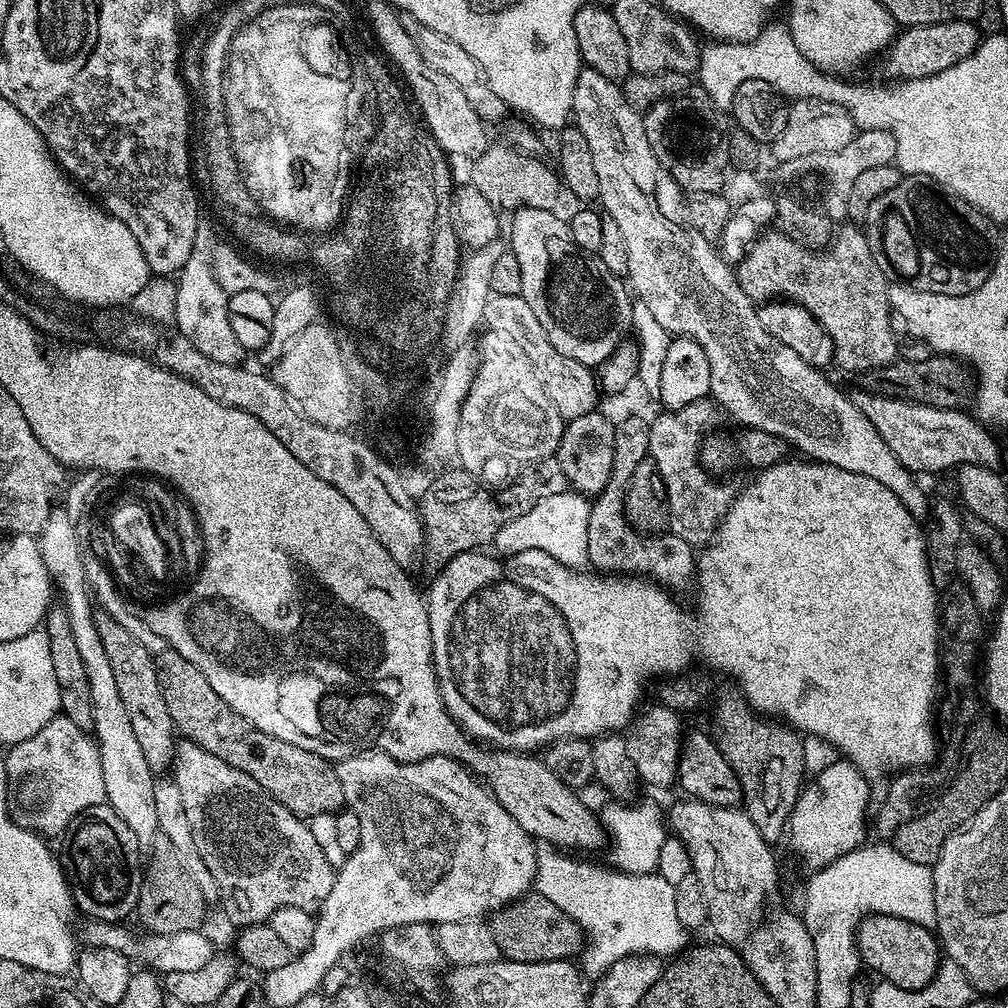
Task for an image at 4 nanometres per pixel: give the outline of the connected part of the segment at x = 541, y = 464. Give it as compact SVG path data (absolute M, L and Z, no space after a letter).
M547 456L544 460L538 460L534 464L529 464L523 469L524 472L520 476L517 484L512 484L504 492L504 497L500 501L496 501L492 497L492 492L488 488L480 485L481 481L477 477L463 470L455 470L456 472L444 472L428 489L424 492L424 497L419 497L418 507L420 509L420 520L424 524L424 542L427 551L432 551L434 555L440 559L440 562L452 560L458 554L470 552L473 550L483 549L483 544L491 545L496 539L498 530L502 530L502 526L506 522L510 522L514 518L518 518L526 510L530 510L540 501L542 496L548 494L562 494L569 491L570 485L566 474L562 470L562 466L556 461L555 456Z

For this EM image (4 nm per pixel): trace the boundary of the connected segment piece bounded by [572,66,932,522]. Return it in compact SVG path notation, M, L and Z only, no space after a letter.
M587 66L581 67L578 74L578 82L574 86L574 102L572 103L572 116L574 117L575 127L582 130L582 134L586 134L586 143L590 145L590 151L594 158L594 167L598 174L598 186L600 187L599 203L604 203L603 211L606 213L608 220L618 222L618 230L622 230L622 238L626 242L626 262L628 270L626 273L627 283L630 285L631 291L635 293L638 300L645 303L650 308L655 319L670 332L673 337L689 336L694 338L694 342L698 342L698 346L702 346L702 350L706 350L706 359L710 361L710 374L712 375L712 390L710 393L711 399L725 413L728 412L742 425L745 429L756 429L765 431L766 434L777 436L778 438L787 441L794 449L797 448L797 453L803 454L807 459L815 460L821 464L829 464L830 466L838 466L842 470L848 470L850 473L865 474L868 478L873 478L876 482L880 482L882 486L886 486L891 493L906 508L907 512L917 521L922 522L931 511L931 503L928 504L928 496L923 488L916 482L917 477L912 471L906 469L896 458L894 452L890 450L888 444L884 442L882 436L878 434L874 425L870 420L862 414L861 410L855 406L849 395L843 396L830 381L827 380L825 373L818 368L811 368L806 362L802 362L802 358L798 358L798 354L794 354L794 350L790 350L790 346L782 346L782 342L778 342L778 338L774 338L770 334L766 334L766 330L762 330L762 322L758 322L758 314L756 313L757 305L750 299L742 290L742 286L738 286L736 274L733 265L727 264L720 257L719 251L714 247L713 241L706 239L702 234L690 229L683 215L674 216L667 212L664 208L664 202L660 198L660 188L656 184L640 184L640 180L656 180L662 176L662 169L658 158L654 158L654 150L650 150L650 142L646 142L646 130L644 129L644 118L641 113L634 111L626 102L621 85L617 81L610 78L604 78L598 70Z

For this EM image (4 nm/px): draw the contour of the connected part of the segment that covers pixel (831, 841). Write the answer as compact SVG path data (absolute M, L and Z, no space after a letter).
M837 758L832 766L815 773L803 785L789 815L786 836L792 839L793 850L804 859L808 870L825 868L838 857L865 843L864 815L868 812L868 784L869 777L860 769L855 768L849 760Z

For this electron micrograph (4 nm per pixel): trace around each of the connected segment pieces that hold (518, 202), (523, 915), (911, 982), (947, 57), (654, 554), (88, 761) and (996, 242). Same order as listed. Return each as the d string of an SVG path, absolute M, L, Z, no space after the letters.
M507 143L495 144L485 148L471 161L470 183L478 190L482 190L486 202L490 202L497 210L515 210L523 206L556 212L559 209L560 192L562 196L562 181L557 169L553 165L551 168L550 165L536 160L540 158L535 155L521 152Z
M529 890L505 908L491 913L490 927L501 957L514 962L554 962L572 960L582 952L582 933L570 918L550 898Z
M869 914L863 917L854 928L854 948L860 951L865 966L880 975L881 981L907 992L917 992L927 986L942 959L942 945L933 929L893 916Z
M952 19L950 22L911 25L901 31L888 46L884 54L886 58L884 66L896 80L926 78L968 58L980 44L981 39L982 33L975 21Z
M630 418L616 425L614 466L610 470L610 482L606 482L604 489L591 501L590 522L586 526L588 564L600 574L627 574L647 578L668 590L693 587L697 557L688 553L691 552L690 545L680 536L635 532L624 513L624 499L630 486L630 477L638 467L638 462L649 459L648 426L648 422L638 418Z
M58 714L34 738L11 745L7 752L2 762L8 775L8 806L18 826L45 838L60 838L79 812L105 803L100 749L95 739L74 726L68 716Z
M904 176L894 190L870 206L862 222L874 258L893 277L903 278L922 292L947 296L970 294L990 278L1002 239L996 228L997 221L931 183L927 176Z

